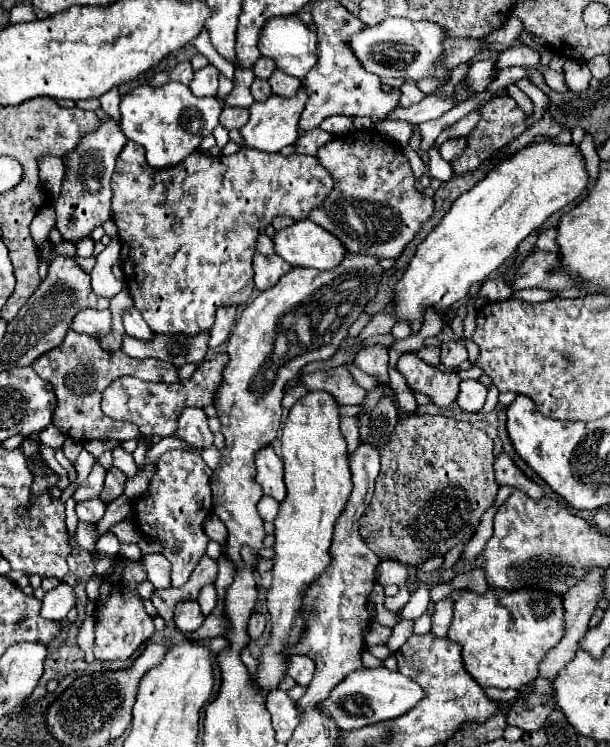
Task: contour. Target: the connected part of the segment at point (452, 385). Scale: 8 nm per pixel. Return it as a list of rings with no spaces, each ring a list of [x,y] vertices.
[[[402,354],[396,368],[414,392],[420,392],[430,398],[430,404],[438,406],[440,410],[446,410],[456,404],[458,388],[462,382],[456,372],[438,370],[436,366],[426,364],[414,354]]]

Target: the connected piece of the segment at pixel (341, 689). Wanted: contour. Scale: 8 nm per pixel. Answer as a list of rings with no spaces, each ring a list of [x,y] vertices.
[[[384,666],[358,668],[356,672],[350,672],[342,680],[342,684],[336,684],[336,688],[332,688],[332,694],[328,694],[328,700],[324,700],[320,708],[324,708],[334,718],[340,730],[356,730],[368,724],[376,724],[382,720],[392,720],[392,718],[402,716],[422,696],[424,696],[424,690],[410,678],[402,676],[400,672],[390,672]]]

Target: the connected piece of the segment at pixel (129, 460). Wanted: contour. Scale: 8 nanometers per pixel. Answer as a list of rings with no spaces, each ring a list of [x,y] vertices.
[[[116,446],[112,450],[112,456],[114,456],[114,466],[120,468],[126,476],[134,476],[138,474],[138,468],[136,468],[136,462],[134,462],[134,456],[130,452],[126,452],[122,446]]]

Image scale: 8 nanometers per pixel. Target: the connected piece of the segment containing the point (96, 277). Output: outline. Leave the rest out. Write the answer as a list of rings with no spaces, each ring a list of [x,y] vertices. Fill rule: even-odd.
[[[112,240],[98,256],[96,256],[96,266],[94,270],[90,272],[92,276],[92,290],[98,292],[100,296],[106,296],[106,298],[112,298],[114,294],[118,294],[124,284],[112,274],[112,262],[118,260],[120,256],[120,242],[118,240]]]

